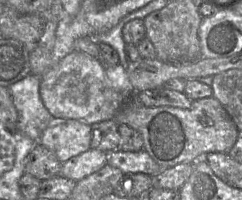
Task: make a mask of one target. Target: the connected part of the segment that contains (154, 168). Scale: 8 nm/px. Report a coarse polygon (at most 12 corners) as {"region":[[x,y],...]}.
{"region":[[144,149],[109,152],[107,164],[124,174],[162,170]]}

